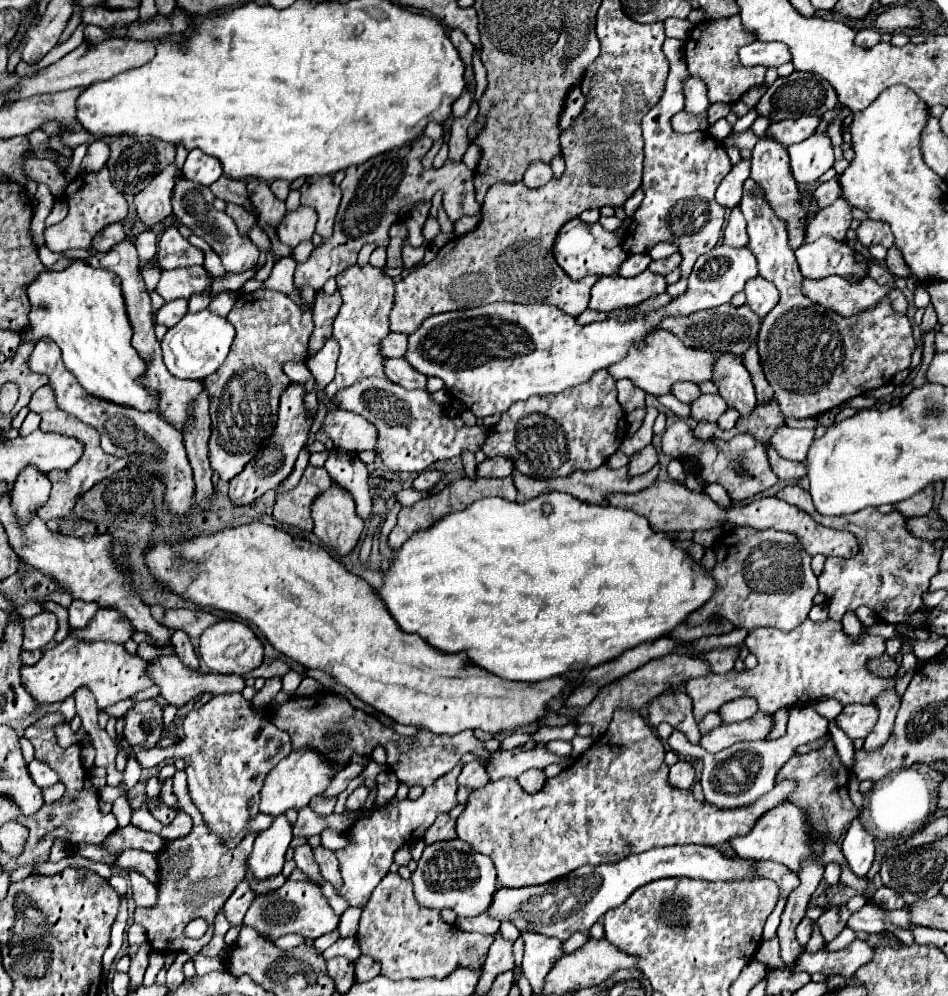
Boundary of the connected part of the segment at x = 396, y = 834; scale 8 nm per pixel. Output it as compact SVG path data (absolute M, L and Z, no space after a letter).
M456 765L450 773L438 777L432 785L428 785L416 801L410 799L390 799L382 807L378 807L372 815L362 817L354 823L354 827L348 831L348 845L340 851L336 851L338 863L340 863L340 875L342 875L342 887L338 895L342 895L352 907L364 907L374 891L374 887L384 879L384 875L390 871L390 865L394 863L394 853L402 847L412 843L414 839L420 839L424 835L426 823L434 823L434 819L440 813L450 813L458 801L456 801L456 791L458 791L458 779L460 775L460 765Z

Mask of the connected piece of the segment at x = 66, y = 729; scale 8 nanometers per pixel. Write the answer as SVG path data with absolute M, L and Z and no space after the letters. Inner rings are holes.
M58 724L55 727L55 735L59 746L66 749L70 745L82 741L82 737L84 737L84 729L80 729L78 733L73 733L70 725Z

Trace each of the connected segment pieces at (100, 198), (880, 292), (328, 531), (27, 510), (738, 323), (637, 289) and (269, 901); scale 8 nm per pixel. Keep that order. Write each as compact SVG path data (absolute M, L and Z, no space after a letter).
M106 167L98 173L80 173L78 179L74 179L66 189L66 201L70 207L66 219L44 229L44 245L54 253L64 253L68 249L90 249L90 241L100 229L122 221L128 213L128 203L124 195L112 185Z
M836 275L824 279L802 279L802 293L812 303L824 305L842 317L876 307L876 303L893 287L880 286L870 277L864 277L860 283L848 283Z
M332 483L330 489L314 499L312 519L314 535L338 555L348 555L364 529L364 521L356 513L352 495L338 483Z
M24 469L20 473L20 479L16 479L16 485L12 489L12 505L16 509L16 517L20 525L26 525L30 521L32 511L38 509L48 499L50 493L50 481L44 473L36 473L36 469Z
M725 303L710 311L696 311L688 317L664 317L660 321L662 329L674 333L686 347L704 351L730 351L736 355L744 355L748 347L756 341L760 323L760 317L756 317L756 313L752 313L748 305L734 307L731 303Z
M648 269L636 277L620 277L620 275L602 277L592 287L592 299L588 307L604 313L634 307L638 305L638 301L664 293L666 287L668 287L666 277L652 273Z
M288 879L282 889L270 893L270 895L258 895L244 917L244 925L254 927L260 935L268 935L270 939L278 939L288 933L316 939L324 933L334 931L338 927L338 923L340 923L340 917L332 911L332 907L324 899L324 895L316 883L292 881L292 879Z

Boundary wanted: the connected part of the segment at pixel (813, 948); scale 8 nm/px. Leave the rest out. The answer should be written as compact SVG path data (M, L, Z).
M817 923L813 925L813 931L810 940L806 945L806 949L810 951L810 953L815 953L816 951L824 950L825 939L823 938L820 928Z

